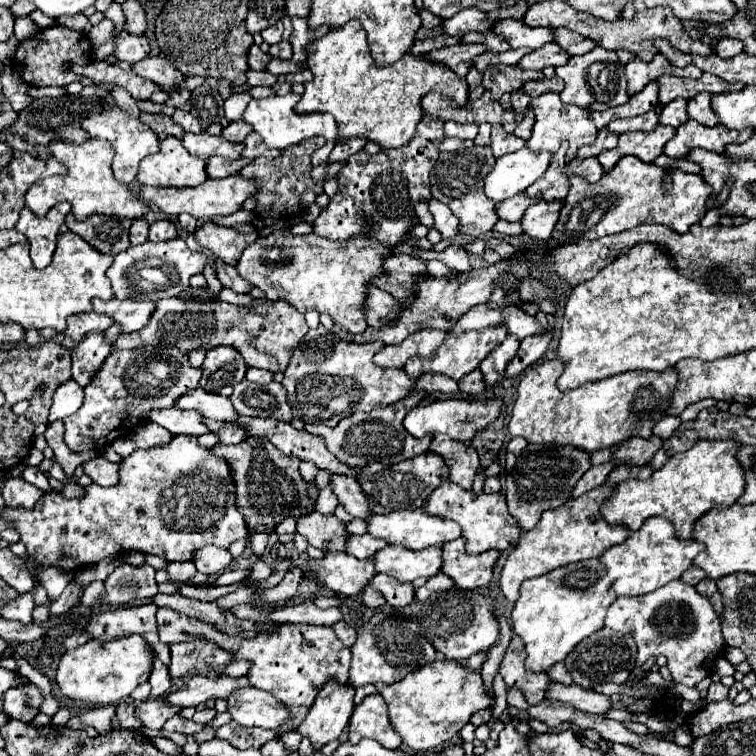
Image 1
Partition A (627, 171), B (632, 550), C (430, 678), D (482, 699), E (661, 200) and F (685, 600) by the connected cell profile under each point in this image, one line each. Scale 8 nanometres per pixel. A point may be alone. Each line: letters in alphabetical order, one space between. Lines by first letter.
A E
B
C D
F

